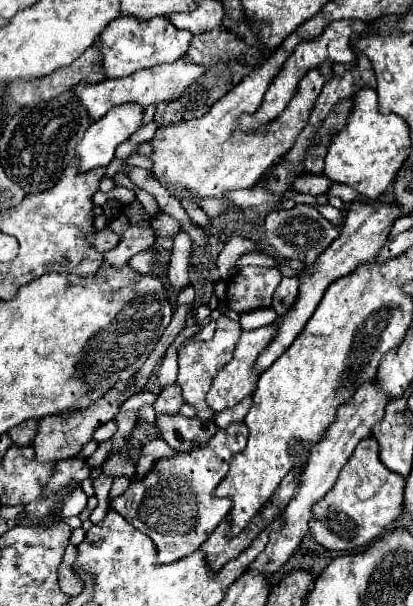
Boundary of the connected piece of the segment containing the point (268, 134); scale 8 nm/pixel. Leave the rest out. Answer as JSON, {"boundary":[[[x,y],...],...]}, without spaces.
{"boundary":[[[295,35],[287,37],[285,43],[277,47],[277,53],[273,51],[249,77],[245,77],[233,91],[221,97],[219,103],[215,103],[211,111],[207,111],[207,115],[203,115],[201,119],[191,119],[181,125],[173,123],[157,129],[155,137],[151,139],[151,159],[153,173],[157,175],[163,187],[167,187],[175,197],[189,197],[193,203],[197,203],[197,197],[213,197],[229,203],[229,199],[225,197],[227,191],[255,187],[257,179],[275,163],[275,159],[283,157],[295,145],[297,135],[309,121],[315,99],[319,97],[323,85],[333,77],[329,61],[319,65],[317,69],[309,69],[303,75],[303,79],[297,85],[297,93],[277,119],[265,123],[263,127],[251,133],[243,131],[237,125],[237,121],[243,113],[255,113],[259,109],[271,81],[281,71],[287,57],[295,51],[297,43],[299,41],[295,41]]]}

